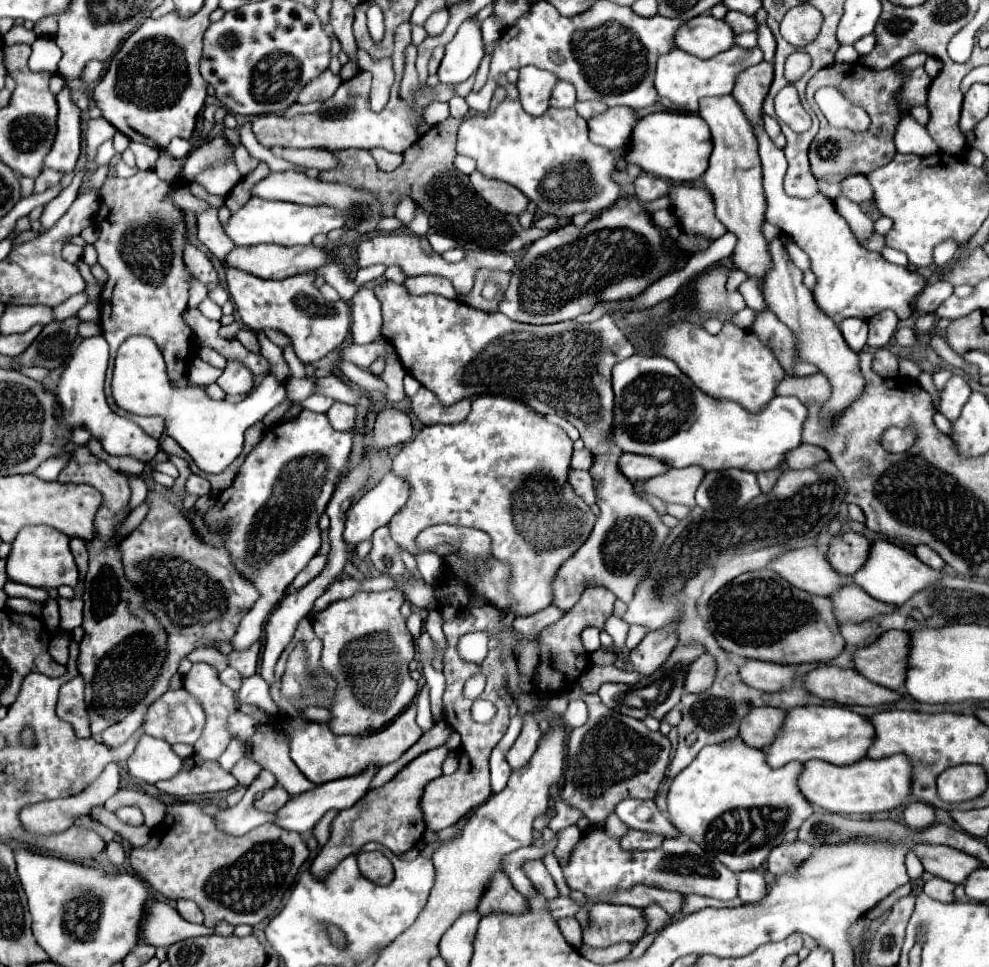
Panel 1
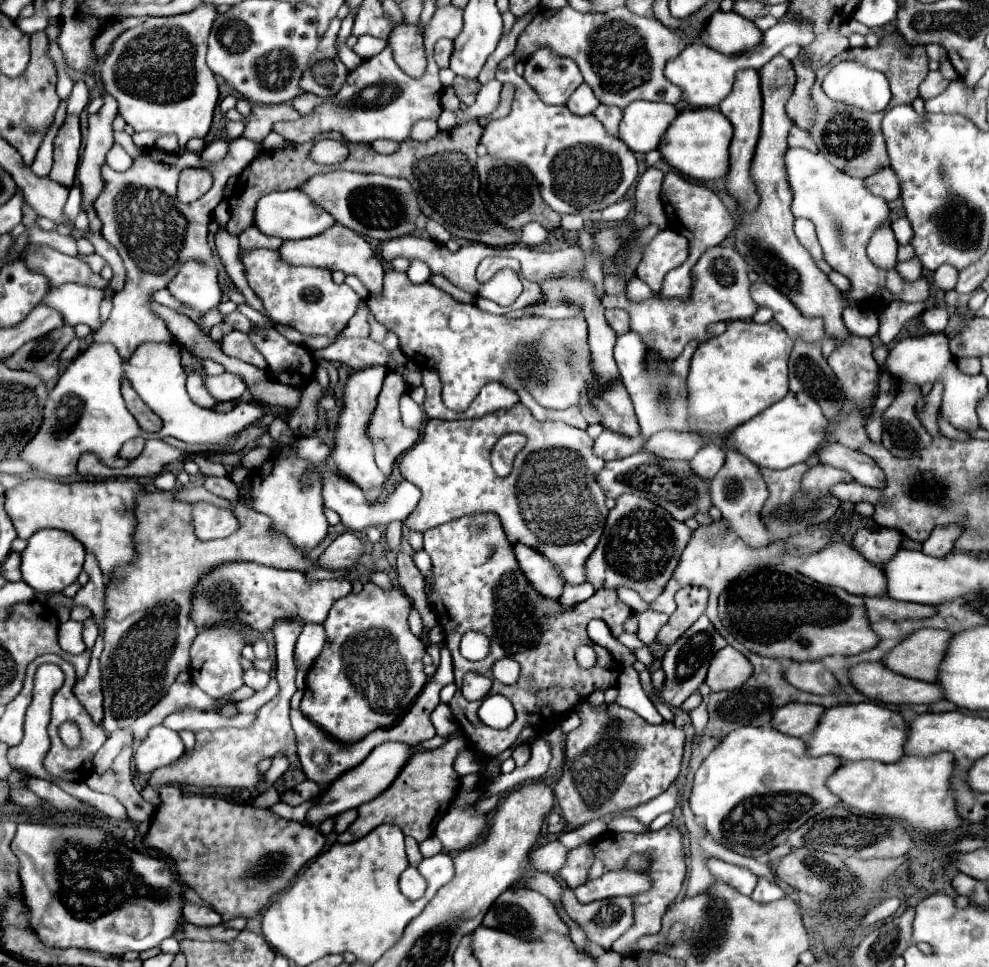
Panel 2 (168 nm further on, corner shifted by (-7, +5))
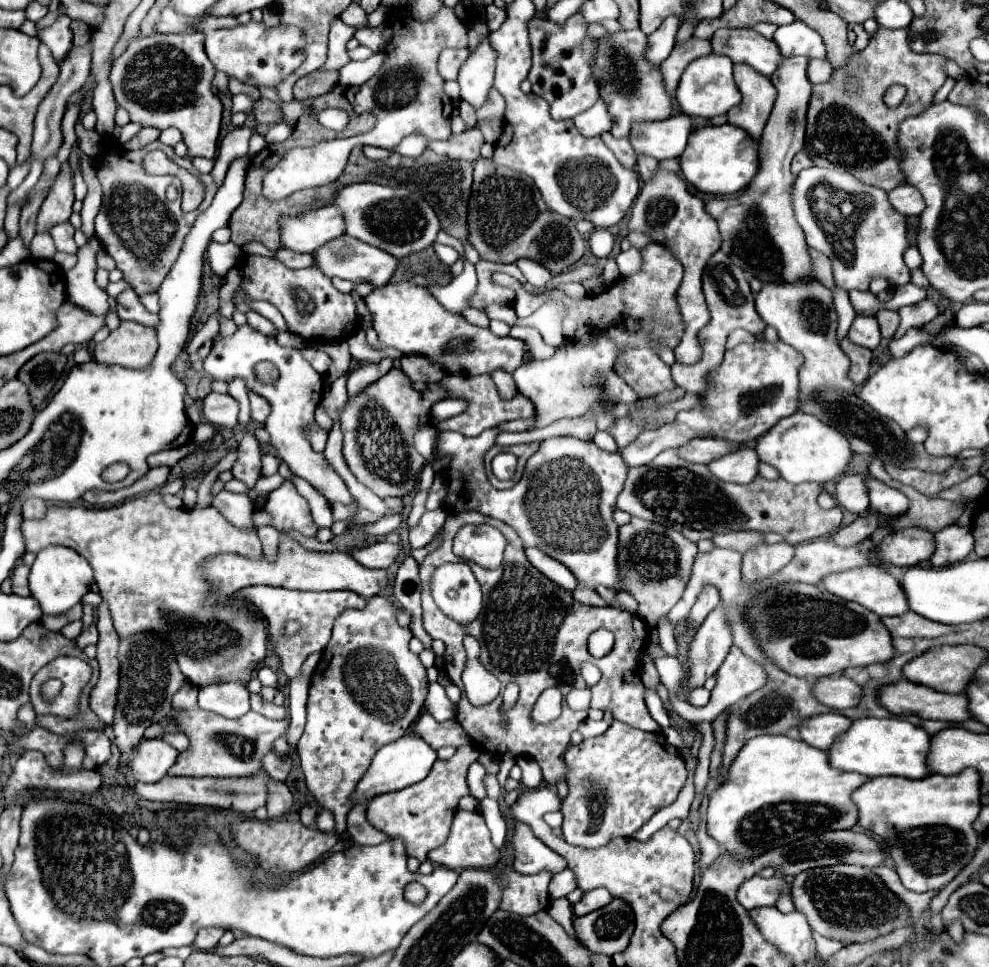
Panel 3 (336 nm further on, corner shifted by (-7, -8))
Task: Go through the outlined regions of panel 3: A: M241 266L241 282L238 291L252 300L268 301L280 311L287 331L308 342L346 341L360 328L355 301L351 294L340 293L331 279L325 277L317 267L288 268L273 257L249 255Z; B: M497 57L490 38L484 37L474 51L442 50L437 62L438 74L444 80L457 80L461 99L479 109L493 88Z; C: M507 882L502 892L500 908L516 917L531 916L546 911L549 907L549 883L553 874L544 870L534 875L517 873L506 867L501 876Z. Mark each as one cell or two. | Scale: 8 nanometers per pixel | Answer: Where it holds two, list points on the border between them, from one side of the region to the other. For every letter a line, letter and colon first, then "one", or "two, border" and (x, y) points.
A: one
B: two, border (469, 51), (456, 73), (457, 79)
C: one

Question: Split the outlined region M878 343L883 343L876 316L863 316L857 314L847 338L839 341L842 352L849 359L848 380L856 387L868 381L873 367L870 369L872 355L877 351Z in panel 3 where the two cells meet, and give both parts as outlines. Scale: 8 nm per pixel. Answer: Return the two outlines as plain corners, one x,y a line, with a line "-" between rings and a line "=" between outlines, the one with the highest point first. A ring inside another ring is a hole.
857,314
850,330
848,330
847,339
852,344
867,347
876,352
878,343
883,343
876,316
=
847,338
839,341
839,346
849,359
848,380
852,381
856,387
866,383
873,371
873,367
870,369
870,361
872,361
875,351
852,344

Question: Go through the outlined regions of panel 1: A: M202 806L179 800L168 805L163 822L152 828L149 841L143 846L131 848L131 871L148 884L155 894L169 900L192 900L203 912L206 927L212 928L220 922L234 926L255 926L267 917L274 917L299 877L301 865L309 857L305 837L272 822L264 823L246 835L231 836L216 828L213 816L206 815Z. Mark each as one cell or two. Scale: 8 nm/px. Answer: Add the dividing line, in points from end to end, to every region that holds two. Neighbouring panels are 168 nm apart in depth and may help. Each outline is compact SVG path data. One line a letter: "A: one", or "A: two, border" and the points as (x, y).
A: one

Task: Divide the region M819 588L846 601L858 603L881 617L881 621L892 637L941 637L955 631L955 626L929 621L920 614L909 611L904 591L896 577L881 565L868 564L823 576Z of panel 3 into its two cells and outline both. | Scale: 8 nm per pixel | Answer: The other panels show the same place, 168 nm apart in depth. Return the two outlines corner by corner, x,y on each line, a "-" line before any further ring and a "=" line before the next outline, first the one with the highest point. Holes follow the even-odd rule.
868,564
823,576
819,588
846,601
858,603
878,617
895,617
909,611
904,591
896,577
881,565
=
907,611
895,617
881,617
892,637
941,637
955,631
955,626
929,621
920,614

